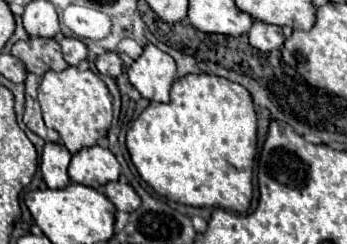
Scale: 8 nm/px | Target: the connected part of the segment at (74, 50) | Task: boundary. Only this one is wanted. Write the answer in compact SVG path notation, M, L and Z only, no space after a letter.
M58 34L54 40L60 44L62 54L64 54L64 60L66 60L70 66L76 66L78 62L82 62L82 60L88 58L86 44L80 42L78 38L66 38L66 36Z

